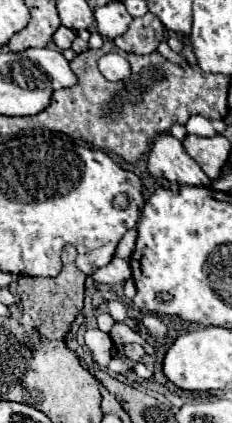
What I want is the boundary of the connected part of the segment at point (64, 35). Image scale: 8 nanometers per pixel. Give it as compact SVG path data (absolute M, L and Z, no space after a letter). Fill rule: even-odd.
M60 27L60 29L56 31L56 35L52 37L52 41L54 41L56 47L60 47L60 49L70 49L74 37L76 37L76 35L74 35L72 29L68 29L68 27Z

